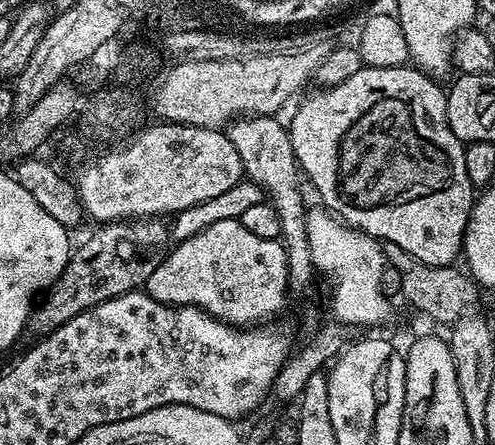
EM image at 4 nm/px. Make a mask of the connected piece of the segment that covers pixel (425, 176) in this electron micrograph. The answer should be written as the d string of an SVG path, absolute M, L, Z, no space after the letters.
M411 64L395 67L368 66L357 72L357 76L349 76L336 86L320 89L320 94L307 98L299 106L299 111L289 121L289 133L295 161L299 163L302 177L311 181L313 189L319 193L318 201L323 204L330 203L329 209L337 218L342 218L349 226L365 232L370 238L378 238L380 243L392 242L397 244L409 256L421 260L430 266L450 266L460 257L463 248L463 234L467 230L467 222L471 219L471 207L477 197L476 187L469 180L469 172L465 172L465 146L457 136L453 136L453 128L449 128L447 119L447 96L444 87L439 87L434 77L428 76L422 70Z

